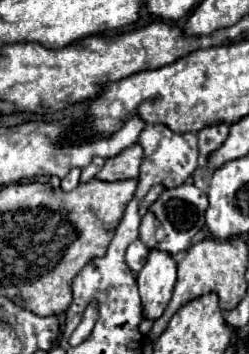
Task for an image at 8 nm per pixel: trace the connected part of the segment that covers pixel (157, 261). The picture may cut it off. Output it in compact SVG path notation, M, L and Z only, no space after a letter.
M151 250L143 270L137 274L139 296L143 302L145 318L159 318L163 308L171 300L173 286L177 280L177 262L163 250Z

